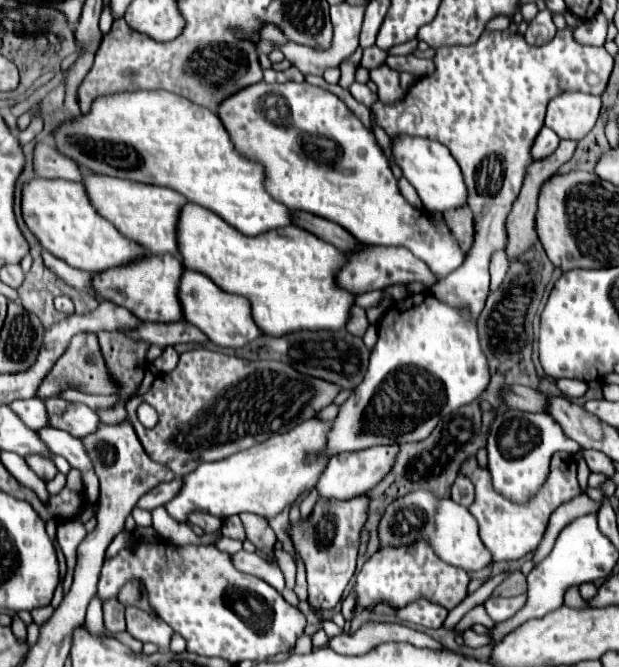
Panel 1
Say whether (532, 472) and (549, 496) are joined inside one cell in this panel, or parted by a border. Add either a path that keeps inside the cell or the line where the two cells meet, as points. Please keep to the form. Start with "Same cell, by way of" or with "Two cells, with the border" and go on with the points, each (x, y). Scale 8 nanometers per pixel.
Two cells, with the border (501, 496), (513, 504), (527, 505), (538, 496), (538, 493), (546, 484), (554, 453), (567, 453)

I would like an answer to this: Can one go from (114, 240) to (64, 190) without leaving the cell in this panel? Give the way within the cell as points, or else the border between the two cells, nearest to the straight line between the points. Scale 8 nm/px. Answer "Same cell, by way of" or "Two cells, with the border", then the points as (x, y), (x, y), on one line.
Same cell, by way of (67, 204)

